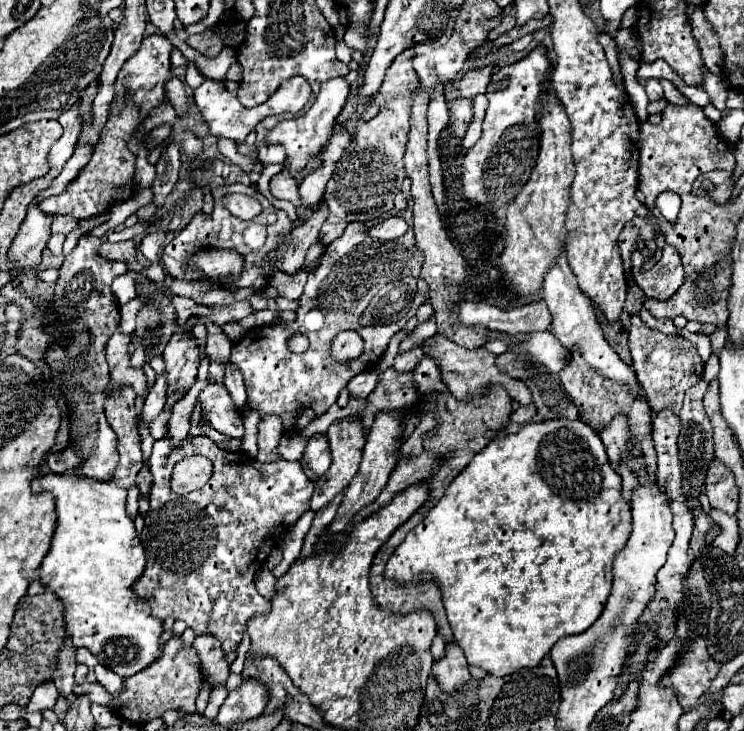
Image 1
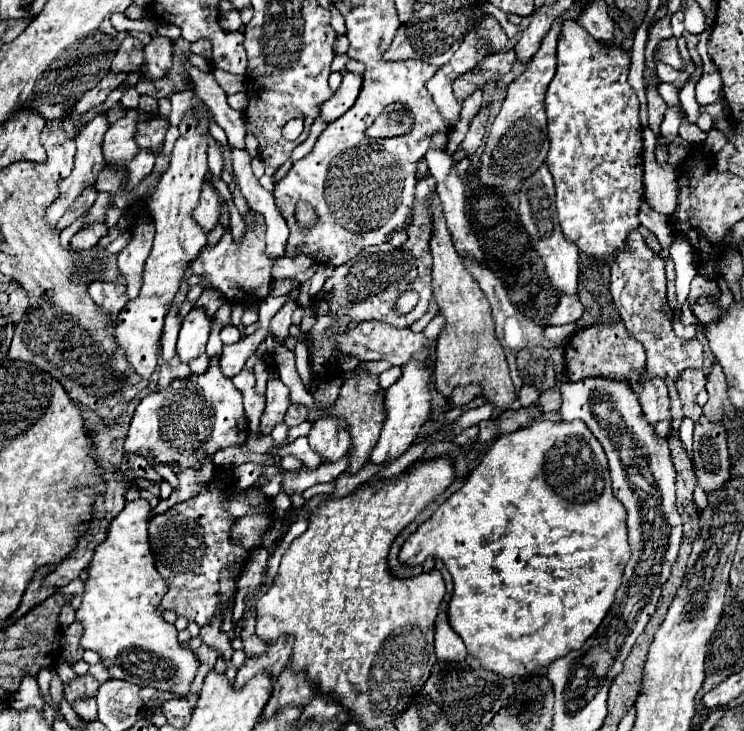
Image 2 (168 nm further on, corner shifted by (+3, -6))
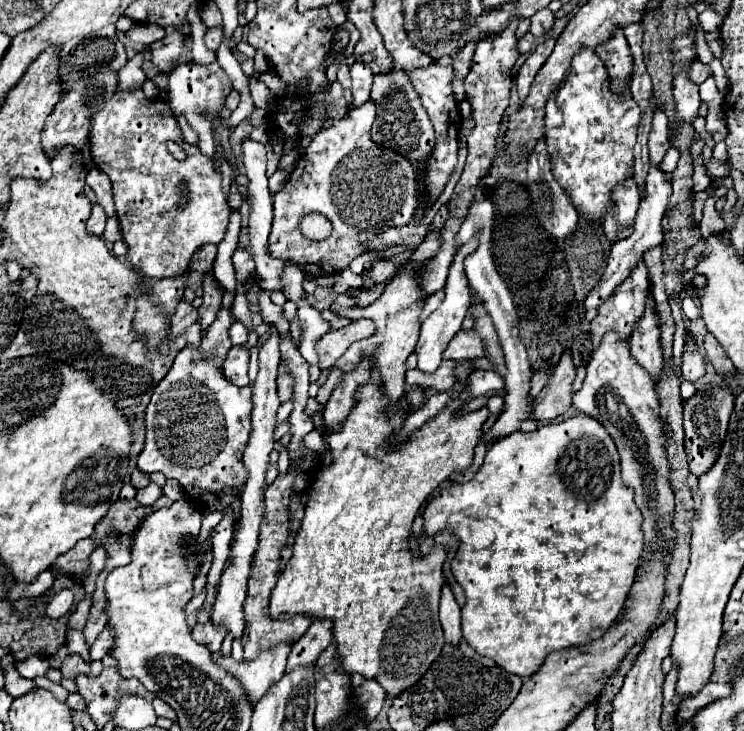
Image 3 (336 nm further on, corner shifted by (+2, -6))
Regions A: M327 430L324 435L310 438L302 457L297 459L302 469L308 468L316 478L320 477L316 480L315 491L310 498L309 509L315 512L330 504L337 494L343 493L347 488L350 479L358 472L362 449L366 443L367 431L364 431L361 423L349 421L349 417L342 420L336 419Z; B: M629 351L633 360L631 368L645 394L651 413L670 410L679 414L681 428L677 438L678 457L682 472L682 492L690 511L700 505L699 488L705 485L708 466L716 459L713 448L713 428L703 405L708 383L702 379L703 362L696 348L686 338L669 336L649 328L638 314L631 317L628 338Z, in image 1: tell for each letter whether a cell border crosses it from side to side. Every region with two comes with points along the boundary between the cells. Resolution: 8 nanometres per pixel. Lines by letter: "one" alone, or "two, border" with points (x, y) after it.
A: two, border (324, 434), (330, 454), (330, 462), (320, 477)
B: two, border (702, 379), (685, 392), (679, 413)

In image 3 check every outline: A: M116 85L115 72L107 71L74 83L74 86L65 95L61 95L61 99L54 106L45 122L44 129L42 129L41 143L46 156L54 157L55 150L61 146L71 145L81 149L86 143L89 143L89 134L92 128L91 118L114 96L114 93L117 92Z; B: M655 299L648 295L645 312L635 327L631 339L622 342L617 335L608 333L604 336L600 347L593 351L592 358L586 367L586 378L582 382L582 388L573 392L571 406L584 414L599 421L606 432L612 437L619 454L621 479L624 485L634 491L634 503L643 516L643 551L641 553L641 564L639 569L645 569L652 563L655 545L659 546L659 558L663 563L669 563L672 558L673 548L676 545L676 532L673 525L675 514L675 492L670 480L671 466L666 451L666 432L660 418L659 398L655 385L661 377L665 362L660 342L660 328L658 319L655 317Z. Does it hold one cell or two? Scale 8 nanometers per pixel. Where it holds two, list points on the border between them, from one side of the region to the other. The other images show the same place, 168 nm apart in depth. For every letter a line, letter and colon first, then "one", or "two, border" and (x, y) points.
A: one
B: two, border (625, 342), (629, 345), (629, 351), (633, 359), (645, 371), (654, 385)

